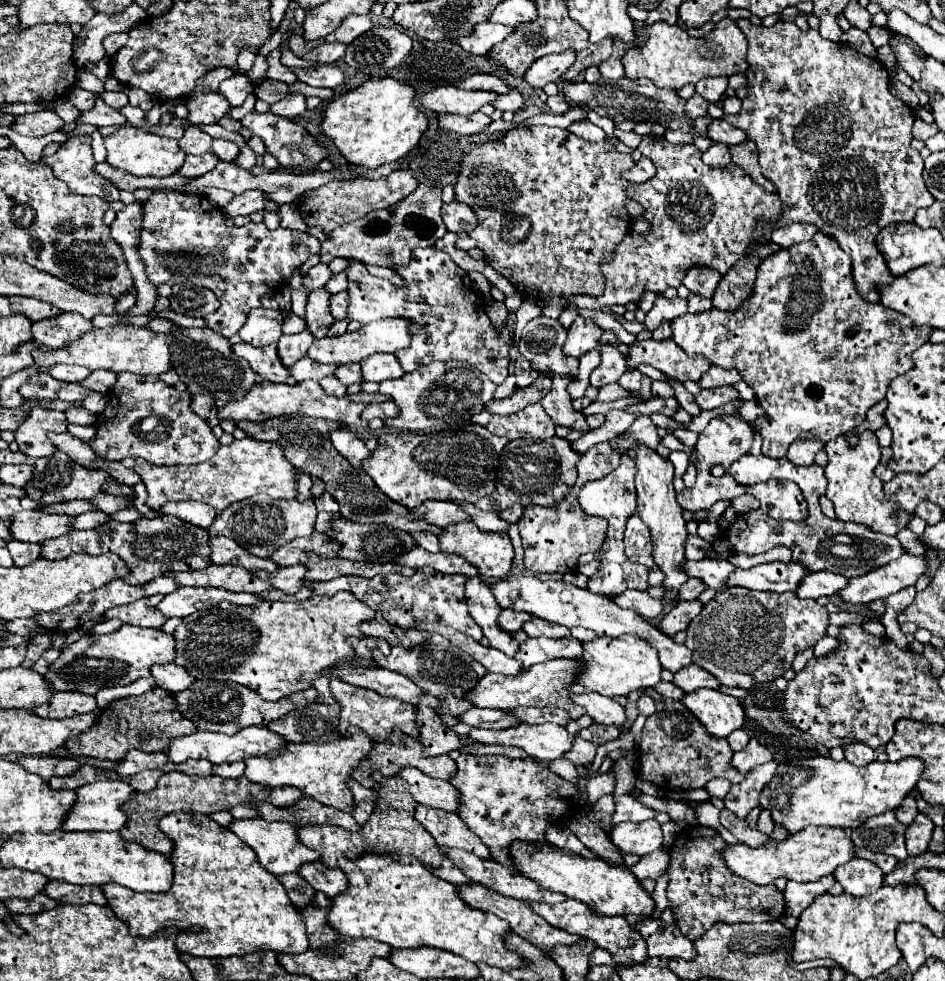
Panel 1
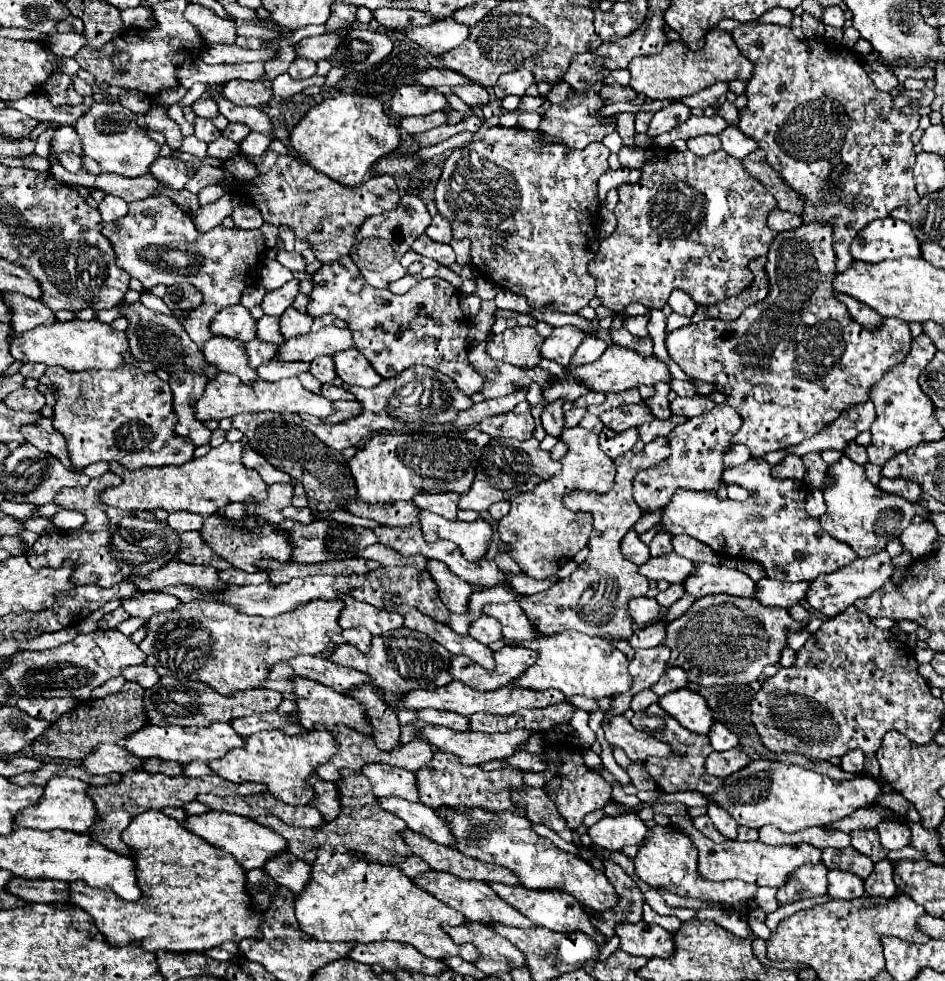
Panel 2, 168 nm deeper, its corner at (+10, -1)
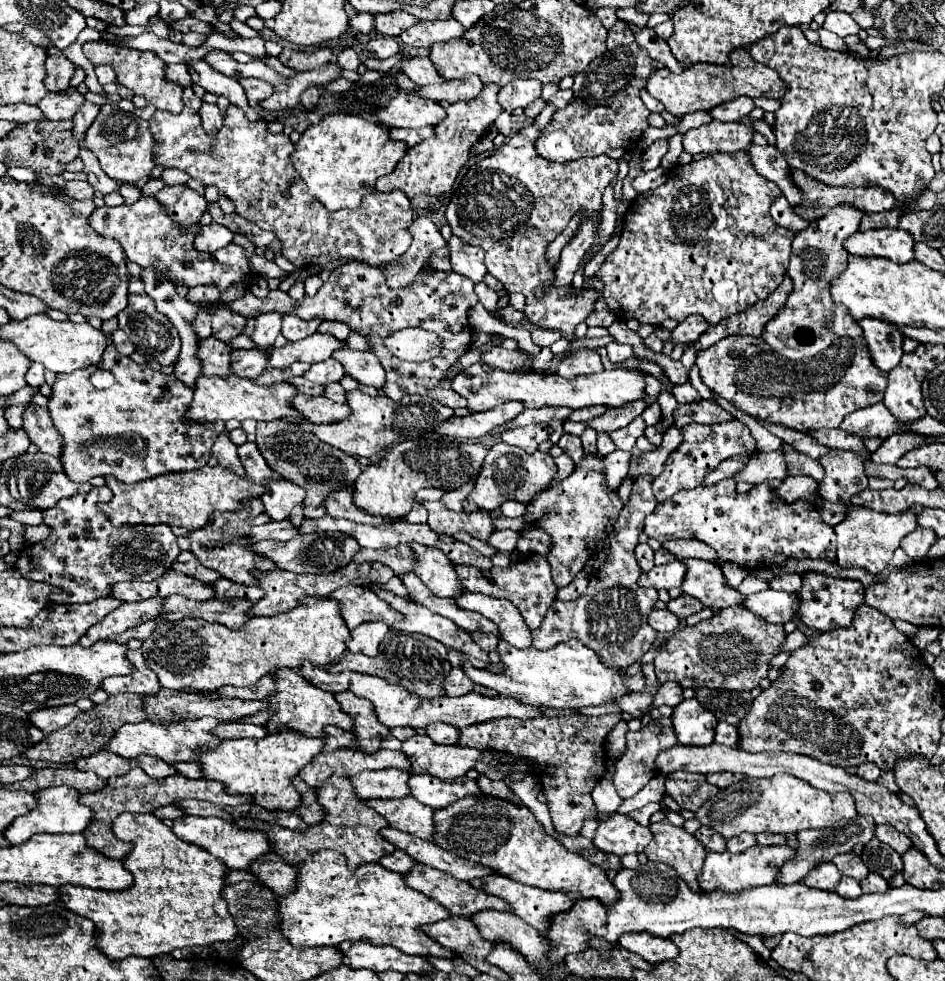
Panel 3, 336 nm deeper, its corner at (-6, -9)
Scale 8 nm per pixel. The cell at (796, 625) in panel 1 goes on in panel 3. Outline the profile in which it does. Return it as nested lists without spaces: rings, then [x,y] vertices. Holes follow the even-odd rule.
[[[728,607],[718,611],[710,621],[702,621],[692,627],[682,627],[674,631],[672,637],[658,649],[654,657],[654,669],[660,683],[676,681],[680,687],[708,687],[708,689],[732,689],[750,691],[758,687],[760,679],[766,677],[770,659],[778,653],[784,641],[784,629],[768,627],[760,623],[744,607]]]

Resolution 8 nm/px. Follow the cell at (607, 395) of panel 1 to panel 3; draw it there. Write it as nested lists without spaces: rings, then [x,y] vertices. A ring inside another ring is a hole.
[[[584,407],[584,409],[580,409],[580,411],[572,411],[572,413],[568,415],[568,419],[570,419],[570,421],[584,421],[584,423],[588,423],[588,419],[598,417],[598,415],[602,415],[604,411],[606,411],[606,407]]]

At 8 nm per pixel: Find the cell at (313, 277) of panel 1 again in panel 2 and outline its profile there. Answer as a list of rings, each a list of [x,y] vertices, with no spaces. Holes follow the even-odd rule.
[[[292,279],[288,281],[284,287],[268,291],[264,301],[262,301],[262,309],[266,315],[282,315],[296,299],[296,295],[300,293],[300,281]]]

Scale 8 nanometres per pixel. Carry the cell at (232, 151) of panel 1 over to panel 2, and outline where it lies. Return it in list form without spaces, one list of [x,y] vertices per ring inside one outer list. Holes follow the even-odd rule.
[[[196,117],[196,123],[194,123],[194,135],[196,135],[198,139],[206,141],[206,143],[212,143],[212,141],[216,141],[216,139],[222,137],[222,133],[212,125],[212,121],[200,119],[200,117]]]

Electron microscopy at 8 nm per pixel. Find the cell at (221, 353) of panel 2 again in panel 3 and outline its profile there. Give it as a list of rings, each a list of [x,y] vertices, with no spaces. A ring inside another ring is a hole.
[[[216,337],[200,339],[196,357],[198,357],[200,365],[202,365],[202,373],[204,375],[226,377],[230,373],[230,369],[228,369],[230,353],[232,353],[232,349],[224,341],[220,341]]]

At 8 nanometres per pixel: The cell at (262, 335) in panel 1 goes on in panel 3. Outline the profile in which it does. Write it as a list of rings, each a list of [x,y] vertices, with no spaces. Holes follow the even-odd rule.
[[[200,301],[200,305],[202,305],[202,309],[210,311],[210,315],[212,315],[212,335],[216,339],[230,341],[232,337],[242,333],[244,325],[246,325],[246,317],[242,317],[240,313],[234,313],[226,303]]]

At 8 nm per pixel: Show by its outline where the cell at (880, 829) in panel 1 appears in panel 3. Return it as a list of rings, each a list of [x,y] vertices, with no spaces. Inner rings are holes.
[[[876,837],[870,843],[864,845],[862,861],[866,863],[866,867],[872,873],[882,875],[884,879],[892,879],[896,873],[902,871],[902,859],[900,859],[900,855],[892,847],[880,843]]]

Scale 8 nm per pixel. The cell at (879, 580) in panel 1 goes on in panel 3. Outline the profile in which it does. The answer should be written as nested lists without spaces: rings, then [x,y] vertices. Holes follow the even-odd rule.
[[[808,571],[802,577],[802,589],[798,591],[798,597],[800,597],[800,607],[796,615],[800,617],[800,621],[824,633],[852,623],[852,611],[856,611],[856,607],[864,601],[864,586],[854,579],[840,579]]]

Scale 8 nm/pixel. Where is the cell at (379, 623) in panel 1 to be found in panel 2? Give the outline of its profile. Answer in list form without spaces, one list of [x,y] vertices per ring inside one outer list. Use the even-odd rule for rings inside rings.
[[[348,595],[342,599],[346,603],[338,623],[342,629],[354,629],[354,627],[366,627],[374,637],[386,635],[388,631],[396,631],[404,627],[404,619],[396,611],[386,611],[386,609],[376,609],[374,605],[356,601]]]

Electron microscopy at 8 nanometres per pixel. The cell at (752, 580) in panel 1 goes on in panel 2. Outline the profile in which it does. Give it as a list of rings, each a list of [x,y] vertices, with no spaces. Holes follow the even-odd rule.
[[[698,563],[696,575],[692,575],[692,579],[684,583],[684,587],[686,593],[690,593],[696,599],[712,593],[752,597],[756,591],[756,583],[746,573],[730,567],[708,565],[708,563]]]

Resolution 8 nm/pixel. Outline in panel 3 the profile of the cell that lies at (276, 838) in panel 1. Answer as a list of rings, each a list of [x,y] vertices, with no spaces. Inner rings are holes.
[[[182,815],[182,817],[174,819],[172,831],[176,833],[178,839],[198,845],[204,851],[208,851],[210,855],[214,855],[216,859],[220,859],[228,869],[248,869],[254,859],[258,859],[260,855],[270,851],[270,843],[268,843],[268,839],[264,839],[264,835],[260,835],[260,831],[244,831],[244,829],[232,827],[232,821],[226,821],[220,817]]]

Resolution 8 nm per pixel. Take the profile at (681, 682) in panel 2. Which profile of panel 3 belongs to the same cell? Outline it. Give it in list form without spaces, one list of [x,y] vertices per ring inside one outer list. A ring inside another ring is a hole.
[[[664,683],[664,685],[660,685],[658,693],[654,695],[652,705],[654,707],[660,707],[660,705],[676,707],[680,701],[682,701],[682,689],[680,689],[680,685],[678,683]]]

